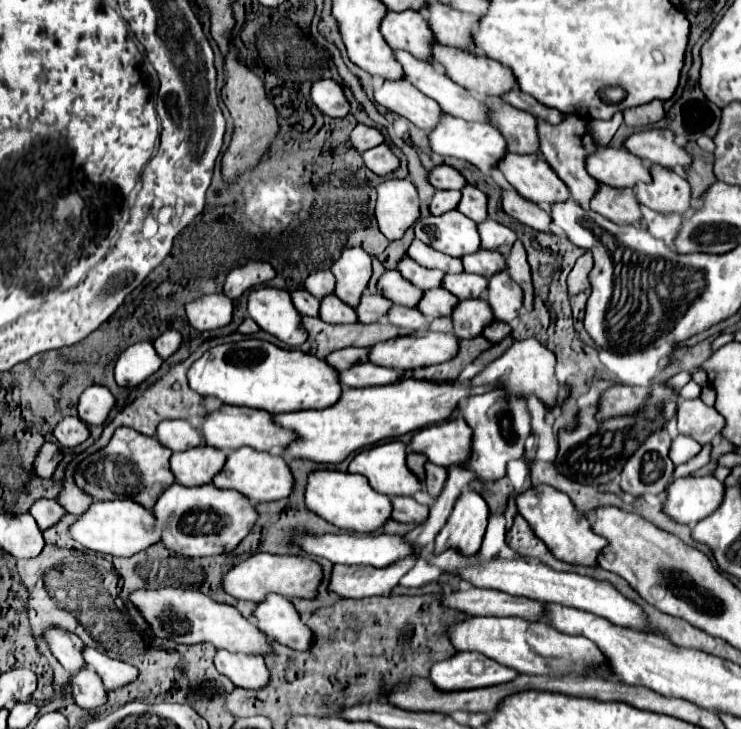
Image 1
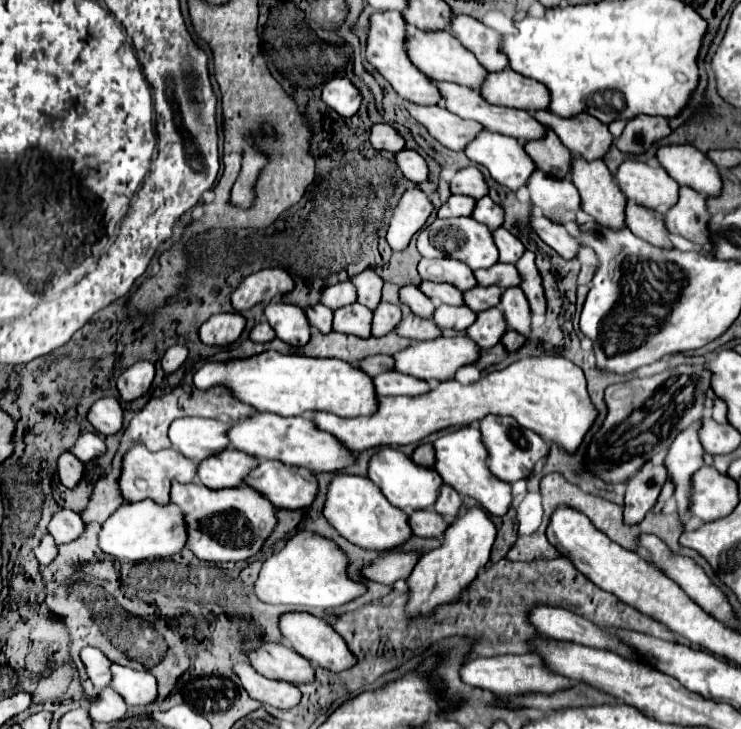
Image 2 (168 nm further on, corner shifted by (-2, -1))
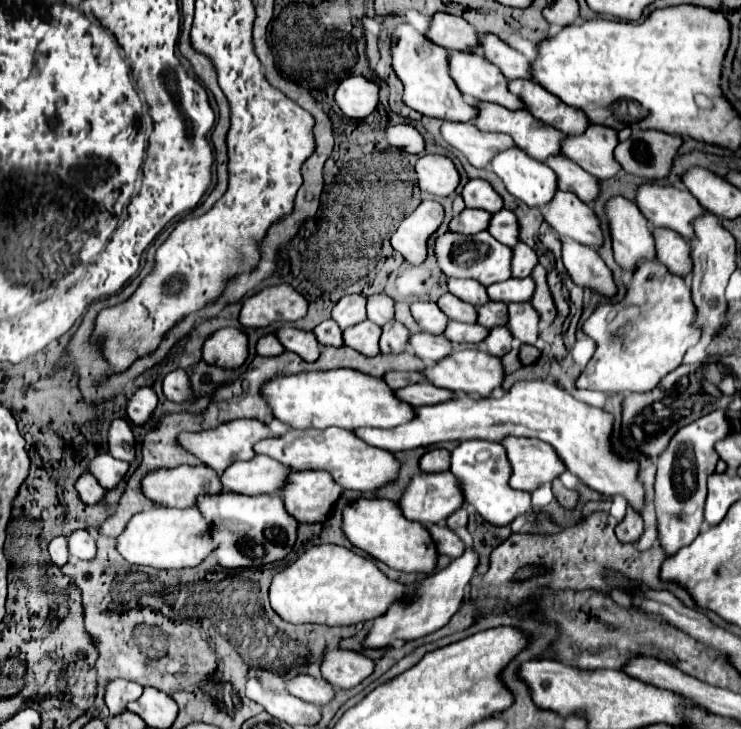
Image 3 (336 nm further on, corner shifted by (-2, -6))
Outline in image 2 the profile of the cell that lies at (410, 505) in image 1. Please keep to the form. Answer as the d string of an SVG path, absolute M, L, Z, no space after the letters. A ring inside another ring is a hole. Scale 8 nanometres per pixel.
M434 509L430 511L414 511L410 515L410 527L414 535L418 537L442 537L444 531L450 527L448 521L444 521L442 515L438 515Z

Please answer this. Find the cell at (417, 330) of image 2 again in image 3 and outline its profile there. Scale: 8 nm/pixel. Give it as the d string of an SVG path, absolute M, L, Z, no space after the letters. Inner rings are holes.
M416 332L410 336L410 346L414 348L416 356L426 364L434 364L434 360L440 360L452 352L452 342L444 336L434 336L428 332Z

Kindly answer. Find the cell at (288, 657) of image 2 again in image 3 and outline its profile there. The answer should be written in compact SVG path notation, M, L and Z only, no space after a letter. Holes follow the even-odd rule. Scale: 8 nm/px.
M310 674L286 676L286 692L316 706L332 700L332 684L324 678L314 678Z

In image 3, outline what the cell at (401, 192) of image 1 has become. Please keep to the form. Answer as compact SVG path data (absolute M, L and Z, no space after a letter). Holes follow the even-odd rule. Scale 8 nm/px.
M424 200L420 206L402 220L398 230L392 234L390 244L410 264L422 264L426 258L428 238L438 230L444 218L444 210L434 200Z

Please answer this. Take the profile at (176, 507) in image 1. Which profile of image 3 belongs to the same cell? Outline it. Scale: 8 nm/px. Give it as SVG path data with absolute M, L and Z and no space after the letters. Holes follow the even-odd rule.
M214 494L214 496L198 496L196 508L206 516L206 520L214 528L216 548L212 556L220 566L226 568L250 568L264 566L274 560L282 560L296 542L298 522L286 514L284 502L278 494Z

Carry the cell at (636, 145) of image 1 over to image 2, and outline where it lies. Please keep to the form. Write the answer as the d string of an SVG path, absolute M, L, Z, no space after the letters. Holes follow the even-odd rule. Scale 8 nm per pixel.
M664 145L658 149L658 161L682 187L692 187L706 197L718 197L722 179L718 167L692 145Z

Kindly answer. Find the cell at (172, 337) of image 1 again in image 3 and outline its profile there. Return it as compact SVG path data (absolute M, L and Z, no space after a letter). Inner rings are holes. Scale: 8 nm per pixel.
M176 368L166 374L164 394L168 400L174 400L174 402L182 402L182 400L190 398L190 382L188 382L188 376L182 368Z

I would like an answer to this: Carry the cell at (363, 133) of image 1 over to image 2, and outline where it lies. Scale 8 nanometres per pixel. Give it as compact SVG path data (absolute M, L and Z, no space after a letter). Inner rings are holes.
M380 123L380 125L374 125L372 127L372 133L370 133L370 143L374 149L384 149L384 151L402 151L406 141L404 137L388 123Z

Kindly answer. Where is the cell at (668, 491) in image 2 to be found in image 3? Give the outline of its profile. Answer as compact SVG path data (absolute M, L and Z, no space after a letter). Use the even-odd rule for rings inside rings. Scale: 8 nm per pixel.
M654 524L654 526L650 526L650 528L644 530L644 534L640 536L640 540L638 540L634 546L636 546L638 550L646 550L646 548L650 548L656 540L658 540L658 530L656 530L656 524Z

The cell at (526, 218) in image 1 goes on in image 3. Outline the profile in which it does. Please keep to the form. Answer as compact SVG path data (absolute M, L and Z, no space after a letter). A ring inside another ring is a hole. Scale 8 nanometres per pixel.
M562 240L562 260L568 274L578 286L598 290L606 296L616 294L612 272L594 248L578 244L574 240Z

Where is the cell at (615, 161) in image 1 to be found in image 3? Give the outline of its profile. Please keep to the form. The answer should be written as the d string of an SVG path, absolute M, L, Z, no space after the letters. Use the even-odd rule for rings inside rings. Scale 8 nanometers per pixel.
M660 182L640 184L636 188L636 206L650 226L670 228L684 238L692 236L690 222L704 212L690 192Z

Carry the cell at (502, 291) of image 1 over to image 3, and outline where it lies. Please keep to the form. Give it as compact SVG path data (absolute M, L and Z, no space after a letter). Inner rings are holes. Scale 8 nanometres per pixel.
M530 302L508 304L508 328L522 344L534 344L538 338L538 312Z

